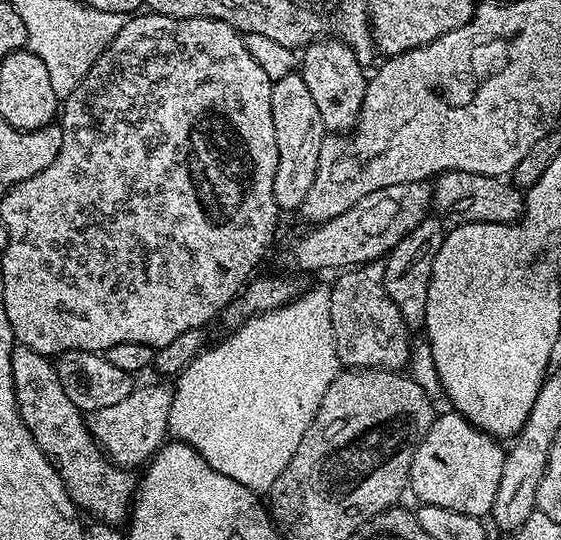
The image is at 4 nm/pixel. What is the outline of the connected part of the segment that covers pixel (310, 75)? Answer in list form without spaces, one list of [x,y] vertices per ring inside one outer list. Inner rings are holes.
[[[329,36],[320,38],[301,51],[300,73],[304,84],[308,84],[308,92],[312,95],[312,101],[315,102],[316,108],[320,108],[320,120],[327,132],[346,132],[357,123],[368,81],[367,71],[362,70],[365,70],[363,63],[356,60],[350,46],[346,46],[339,38]]]

